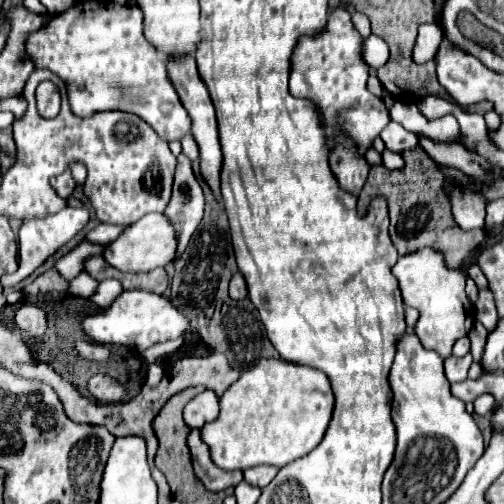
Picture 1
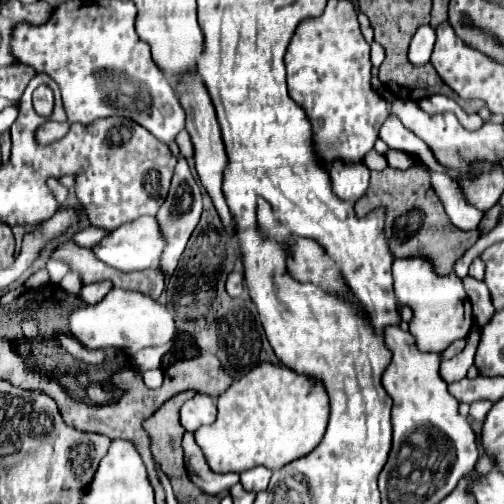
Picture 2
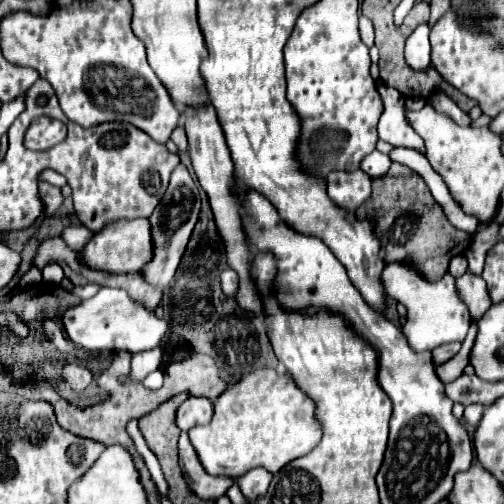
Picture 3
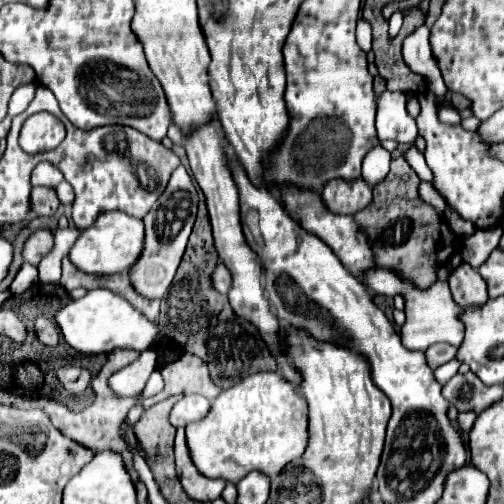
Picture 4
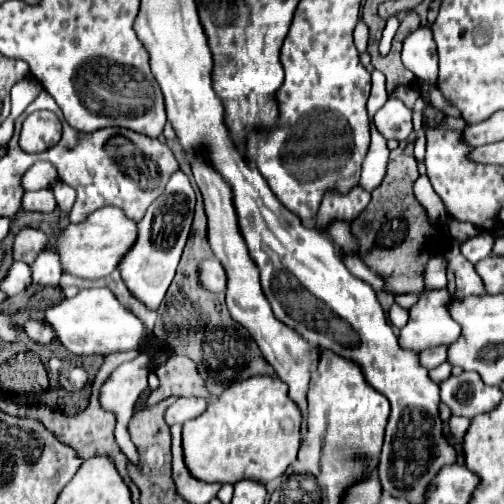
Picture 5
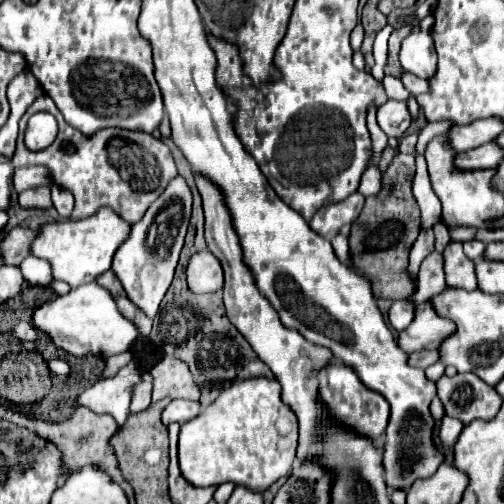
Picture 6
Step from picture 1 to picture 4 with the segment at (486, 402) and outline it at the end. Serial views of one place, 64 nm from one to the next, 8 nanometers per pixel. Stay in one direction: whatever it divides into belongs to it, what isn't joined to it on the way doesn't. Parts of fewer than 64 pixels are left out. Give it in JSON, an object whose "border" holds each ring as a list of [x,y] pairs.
{"border":[[[460,412],[458,414],[458,428],[460,428],[460,432],[466,434],[472,428],[474,420],[476,420],[476,414],[474,412]]]}

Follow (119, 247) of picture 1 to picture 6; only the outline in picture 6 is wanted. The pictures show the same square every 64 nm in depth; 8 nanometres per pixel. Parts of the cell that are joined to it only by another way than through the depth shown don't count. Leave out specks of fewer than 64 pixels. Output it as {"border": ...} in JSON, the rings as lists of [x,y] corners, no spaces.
{"border":[[[100,208],[90,218],[84,220],[60,220],[42,224],[36,230],[34,240],[30,242],[30,254],[36,258],[44,258],[50,262],[52,278],[70,284],[72,288],[94,282],[98,274],[106,272],[112,264],[112,256],[116,248],[124,242],[130,232],[130,224],[126,224],[114,210]]]}

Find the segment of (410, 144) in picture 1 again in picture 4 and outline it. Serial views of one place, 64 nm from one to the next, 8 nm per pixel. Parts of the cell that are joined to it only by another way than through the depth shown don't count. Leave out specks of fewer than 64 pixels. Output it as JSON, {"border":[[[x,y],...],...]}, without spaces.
{"border":[[[402,92],[382,94],[376,112],[376,130],[380,140],[414,144],[418,128],[416,128],[416,120],[406,110],[406,96]]]}

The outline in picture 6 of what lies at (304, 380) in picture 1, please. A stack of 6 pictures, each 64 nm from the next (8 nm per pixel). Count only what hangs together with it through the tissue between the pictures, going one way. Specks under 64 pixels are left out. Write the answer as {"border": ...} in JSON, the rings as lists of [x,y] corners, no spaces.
{"border":[[[248,378],[224,390],[204,412],[180,428],[178,462],[192,486],[234,482],[254,492],[268,490],[284,478],[296,456],[298,424],[294,412],[280,400],[280,384],[268,378]]]}

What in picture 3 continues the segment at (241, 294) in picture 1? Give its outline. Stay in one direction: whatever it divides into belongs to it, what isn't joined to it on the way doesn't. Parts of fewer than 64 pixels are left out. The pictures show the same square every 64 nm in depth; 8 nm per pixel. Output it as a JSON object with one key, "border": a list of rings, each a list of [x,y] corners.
{"border":[[[226,268],[222,274],[220,274],[220,286],[222,286],[222,292],[226,296],[232,296],[236,292],[236,284],[238,284],[238,276],[236,272],[232,272],[230,268]]]}

